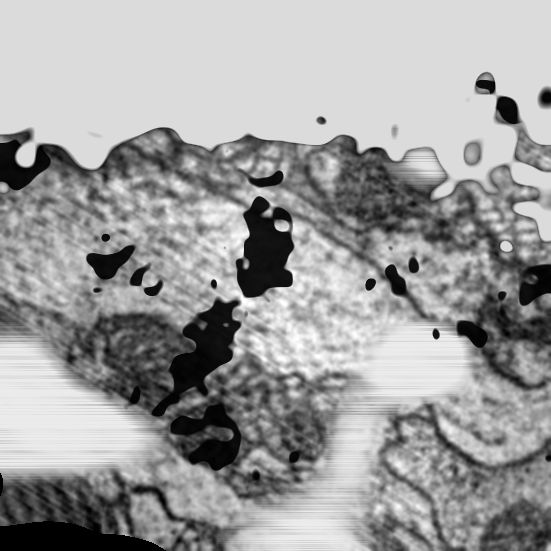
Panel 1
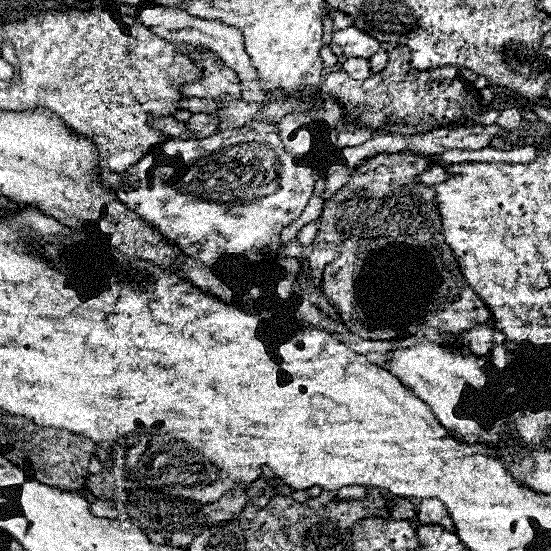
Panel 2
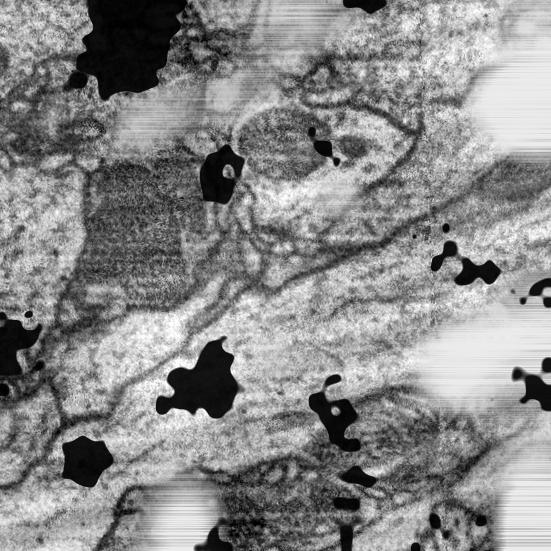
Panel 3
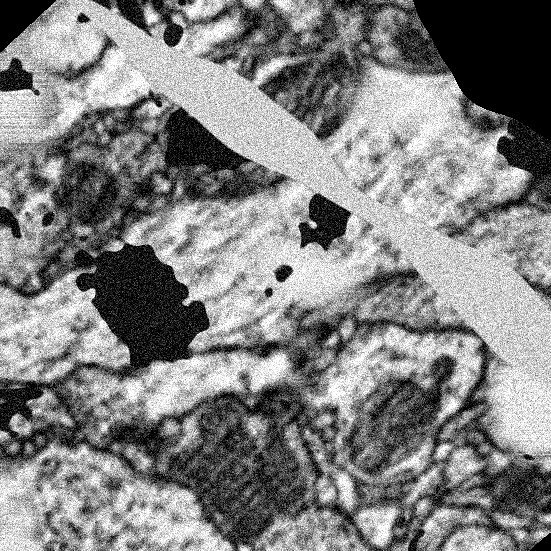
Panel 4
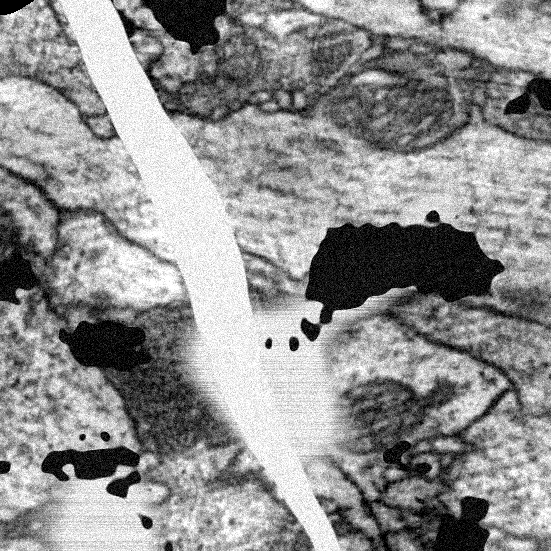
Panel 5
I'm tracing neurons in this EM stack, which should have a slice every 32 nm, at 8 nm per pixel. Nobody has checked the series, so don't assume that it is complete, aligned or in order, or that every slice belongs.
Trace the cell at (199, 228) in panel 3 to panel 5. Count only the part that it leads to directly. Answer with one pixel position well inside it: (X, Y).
(178, 376)

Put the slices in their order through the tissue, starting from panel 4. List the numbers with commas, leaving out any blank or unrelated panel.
4, 3, 5, 1, 2

